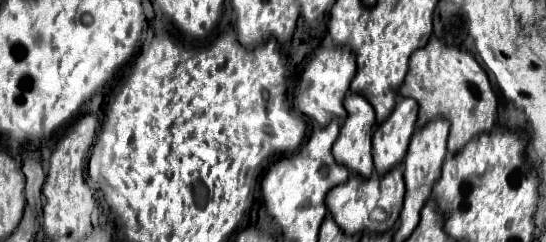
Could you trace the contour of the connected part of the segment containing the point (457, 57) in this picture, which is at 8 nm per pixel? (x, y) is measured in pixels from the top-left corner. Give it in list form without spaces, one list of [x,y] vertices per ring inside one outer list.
[[[431,38],[427,46],[411,54],[409,72],[398,93],[417,100],[419,128],[437,116],[443,116],[451,122],[451,132],[447,142],[449,154],[455,154],[457,150],[461,150],[473,136],[489,132],[495,124],[497,98],[485,70],[477,64],[477,60],[465,48],[449,46],[437,38]]]

